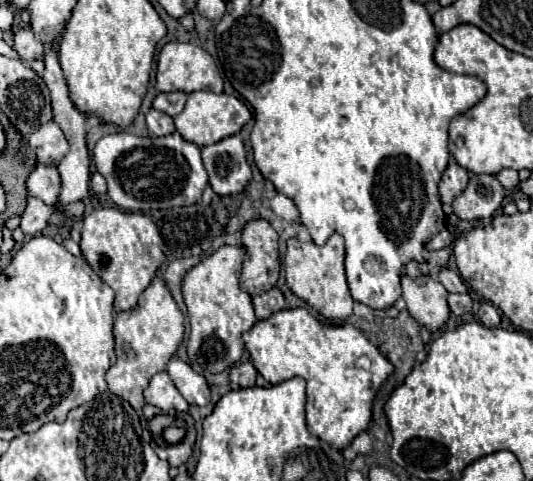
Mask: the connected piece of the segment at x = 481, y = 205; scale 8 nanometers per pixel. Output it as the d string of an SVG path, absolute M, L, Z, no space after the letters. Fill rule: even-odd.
M471 175L469 187L453 201L453 213L467 221L485 219L501 207L503 197L505 189L495 175Z

